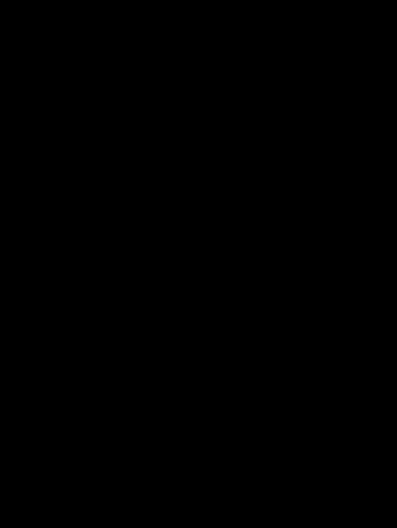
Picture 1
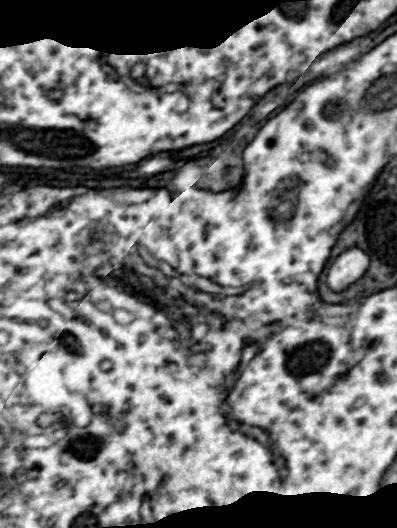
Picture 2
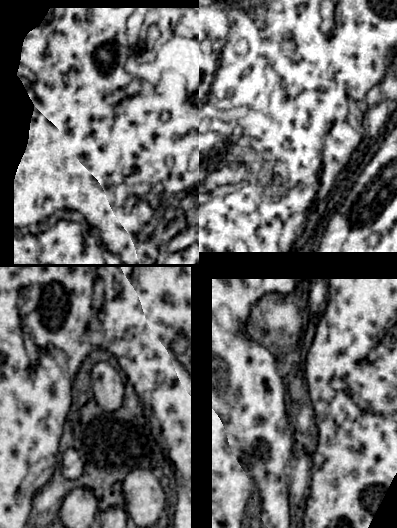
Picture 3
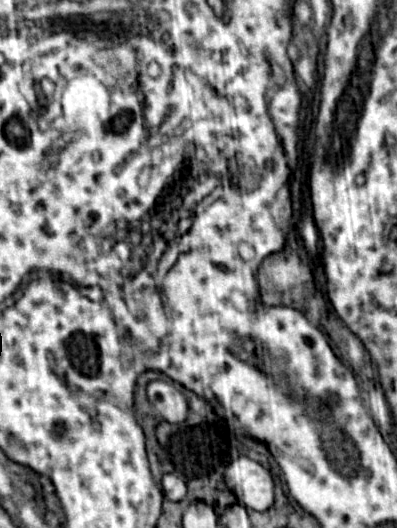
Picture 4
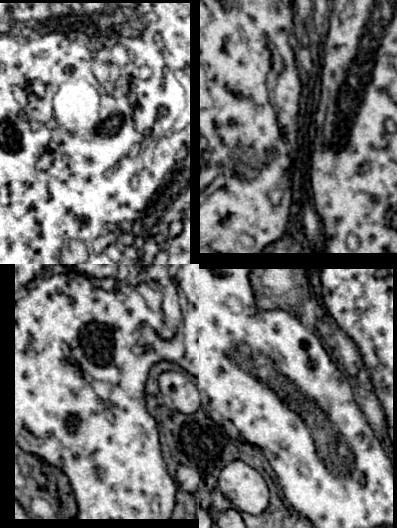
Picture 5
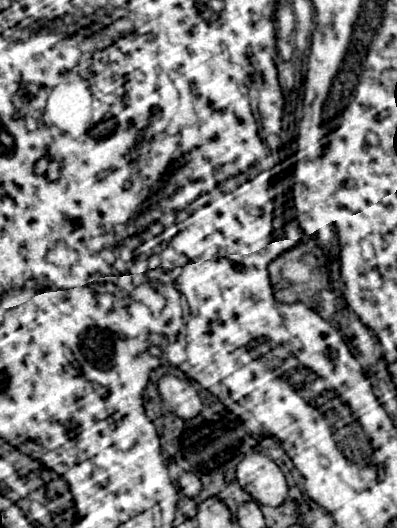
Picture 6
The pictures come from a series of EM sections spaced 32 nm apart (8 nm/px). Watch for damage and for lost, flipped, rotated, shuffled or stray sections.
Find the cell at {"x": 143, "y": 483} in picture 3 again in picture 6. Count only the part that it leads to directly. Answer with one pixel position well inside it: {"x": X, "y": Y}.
{"x": 259, "y": 476}

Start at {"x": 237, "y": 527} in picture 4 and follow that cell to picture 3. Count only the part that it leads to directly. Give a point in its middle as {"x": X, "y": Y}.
{"x": 114, "y": 521}

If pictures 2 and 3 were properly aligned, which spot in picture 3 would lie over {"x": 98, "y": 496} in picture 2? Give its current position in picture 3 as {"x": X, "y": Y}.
{"x": 59, "y": 38}

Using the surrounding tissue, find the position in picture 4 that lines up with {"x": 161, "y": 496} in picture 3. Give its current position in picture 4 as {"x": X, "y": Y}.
{"x": 267, "y": 474}

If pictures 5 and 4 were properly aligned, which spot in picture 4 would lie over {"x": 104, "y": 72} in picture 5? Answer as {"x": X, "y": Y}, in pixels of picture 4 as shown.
{"x": 113, "y": 70}

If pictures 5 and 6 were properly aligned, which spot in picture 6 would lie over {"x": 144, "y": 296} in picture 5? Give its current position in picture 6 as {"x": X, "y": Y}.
{"x": 145, "y": 301}

